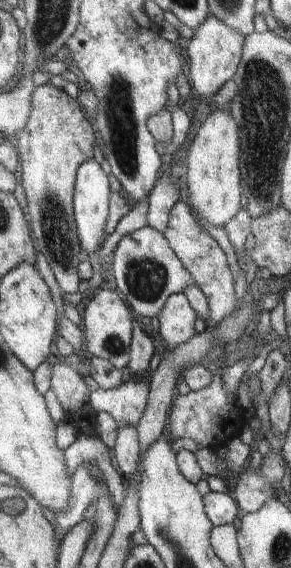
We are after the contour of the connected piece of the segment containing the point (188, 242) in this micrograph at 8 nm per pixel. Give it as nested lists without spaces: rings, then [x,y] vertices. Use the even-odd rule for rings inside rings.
[[[181,200],[175,202],[169,212],[167,227],[162,234],[182,261],[182,266],[193,276],[195,285],[205,294],[210,309],[210,319],[205,322],[206,325],[214,326],[233,313],[240,301],[237,302],[235,298],[234,281],[225,252],[209,232],[201,227],[187,203]]]

